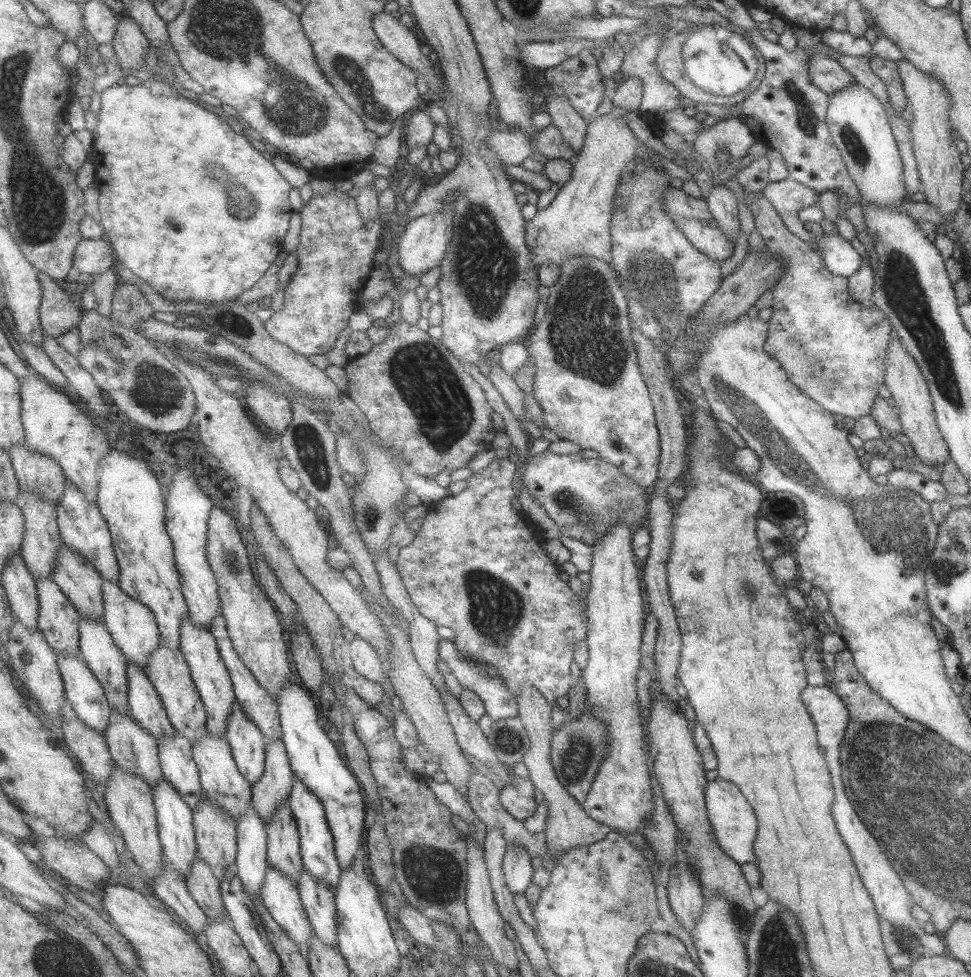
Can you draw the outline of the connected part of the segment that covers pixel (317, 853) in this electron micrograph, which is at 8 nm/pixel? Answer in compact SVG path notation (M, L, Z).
M295 776L294 781L293 792L288 803L293 808L294 815L298 820L304 868L315 878L324 880L337 893L338 888L340 888L340 879L342 878L342 867L338 861L336 840L326 815L326 805L322 803L322 800L310 788L307 788L307 785L300 778Z

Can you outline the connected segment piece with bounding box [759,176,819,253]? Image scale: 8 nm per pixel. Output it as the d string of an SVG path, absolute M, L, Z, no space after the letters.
M787 176L777 182L769 181L759 193L771 203L786 229L819 253L813 237L803 229L802 222L797 217L797 212L801 208L811 205L814 200L818 200L819 192L815 192Z

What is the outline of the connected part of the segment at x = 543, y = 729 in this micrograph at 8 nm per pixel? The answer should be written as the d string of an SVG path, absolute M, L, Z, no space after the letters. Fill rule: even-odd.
M522 684L520 696L517 698L520 706L519 716L531 738L531 750L525 754L523 762L529 770L529 778L544 795L548 806L548 815L545 821L548 855L543 860L543 867L551 872L553 867L556 867L558 858L569 849L587 846L601 840L610 831L610 828L589 818L584 805L573 798L568 787L557 776L551 752L551 742L554 735L554 727L551 723L553 722L553 705L548 701L548 698L545 698L543 693L532 684Z

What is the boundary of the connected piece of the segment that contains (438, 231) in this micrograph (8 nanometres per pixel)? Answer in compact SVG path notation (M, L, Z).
M454 200L446 206L443 212L426 214L413 219L407 224L407 230L401 234L398 246L400 266L407 276L425 276L433 268L441 266L452 245L454 235Z

